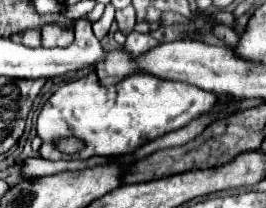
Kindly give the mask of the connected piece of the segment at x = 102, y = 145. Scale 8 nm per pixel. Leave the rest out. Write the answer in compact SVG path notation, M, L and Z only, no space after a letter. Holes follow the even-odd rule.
M92 71L86 77L62 85L42 107L36 123L38 137L42 139L38 153L50 161L132 153L148 141L186 127L192 119L206 113L214 101L214 93L177 81L162 81L152 75L130 75L114 87L104 87ZM66 137L78 137L84 141L84 149L74 155L58 151L54 143Z

